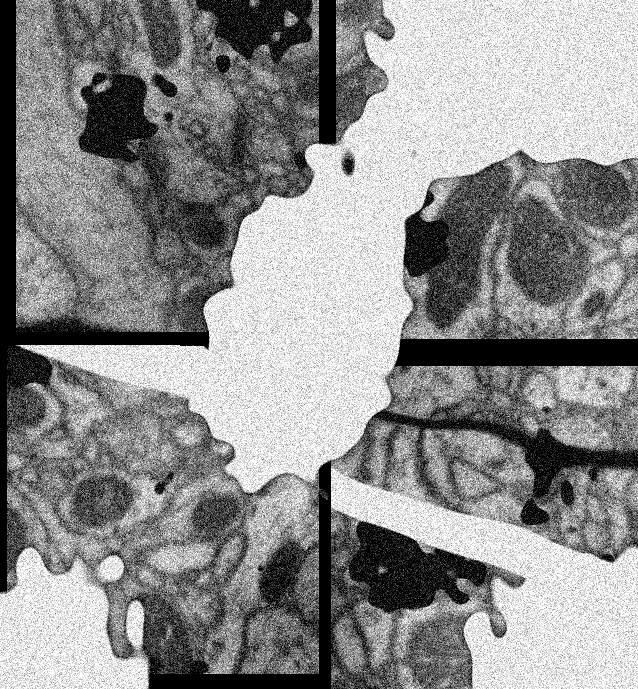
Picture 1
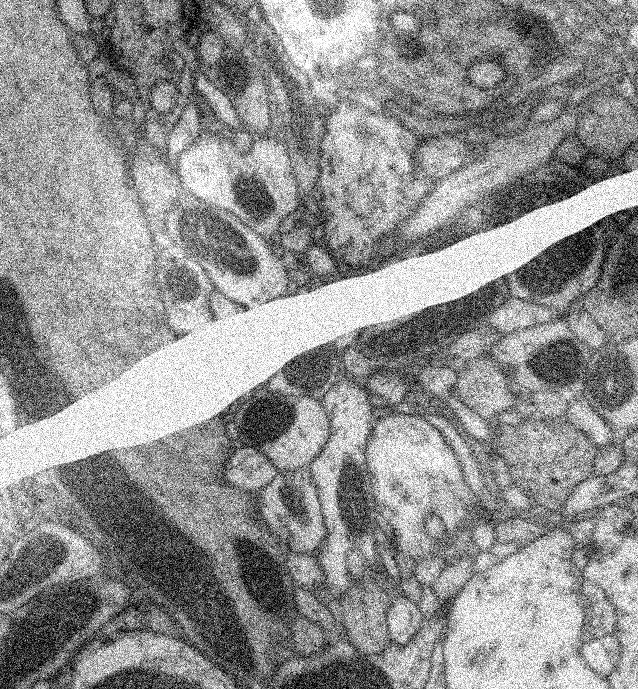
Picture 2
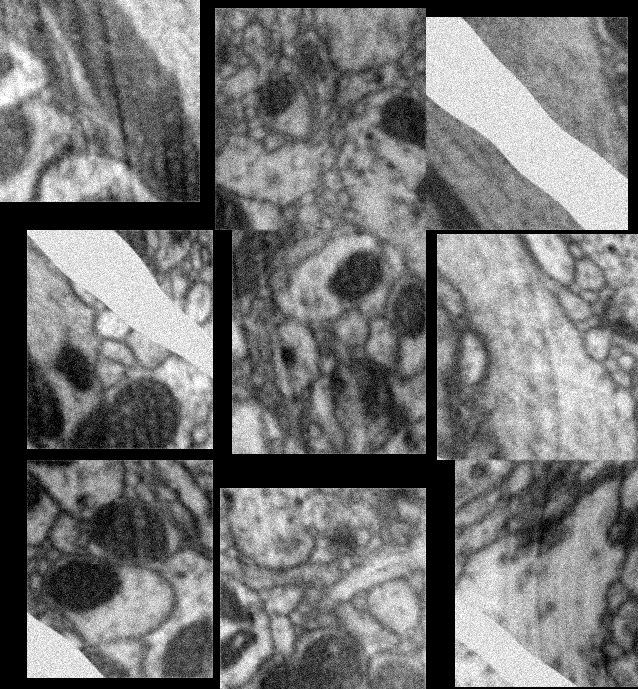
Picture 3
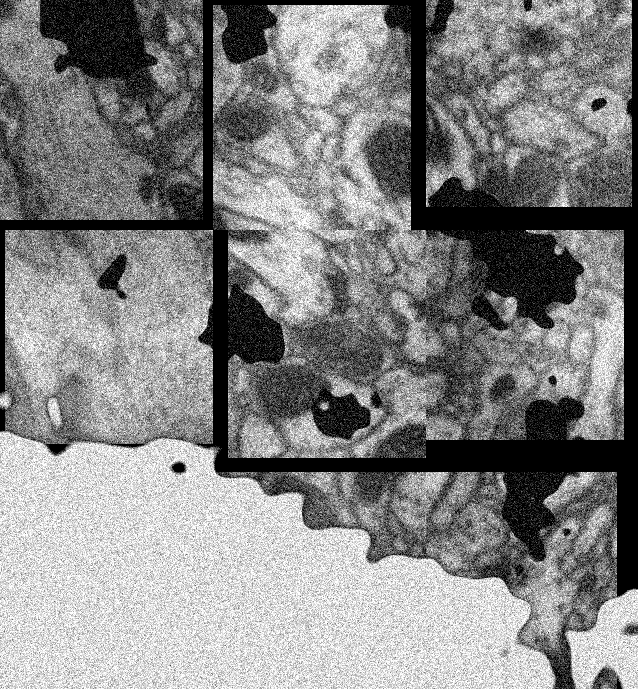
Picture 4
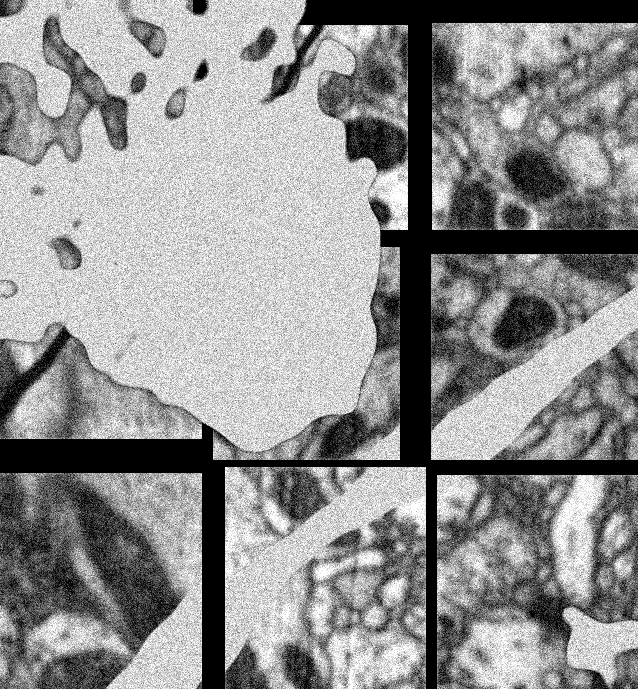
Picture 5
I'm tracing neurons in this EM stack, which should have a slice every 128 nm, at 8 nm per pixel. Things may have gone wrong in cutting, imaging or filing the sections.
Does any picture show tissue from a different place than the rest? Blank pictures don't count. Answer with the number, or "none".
none

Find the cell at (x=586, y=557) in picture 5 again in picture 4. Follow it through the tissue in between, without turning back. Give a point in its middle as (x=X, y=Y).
(x=613, y=320)

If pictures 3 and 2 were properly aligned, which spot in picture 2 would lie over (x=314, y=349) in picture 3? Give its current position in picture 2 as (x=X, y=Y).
(x=506, y=401)

